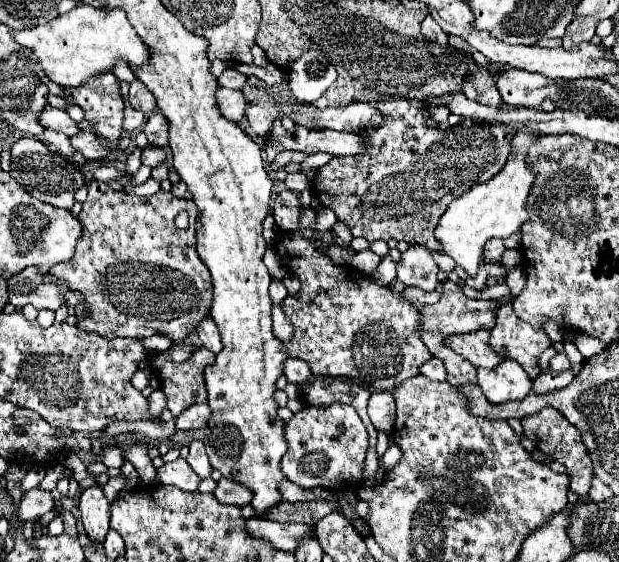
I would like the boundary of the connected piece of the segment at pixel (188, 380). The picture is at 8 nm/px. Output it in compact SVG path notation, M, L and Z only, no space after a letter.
M194 347L190 359L186 359L182 363L176 363L176 361L170 359L170 349L162 351L162 353L150 353L148 355L150 371L160 379L160 387L166 395L166 409L170 409L170 413L174 417L178 417L186 407L206 401L204 367L210 363L210 359L214 359L214 353L210 353L206 347Z

